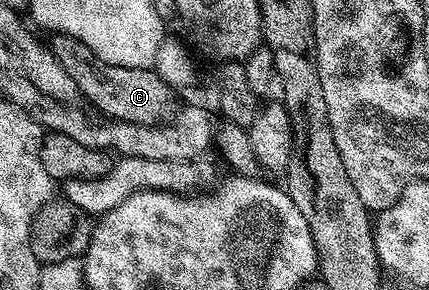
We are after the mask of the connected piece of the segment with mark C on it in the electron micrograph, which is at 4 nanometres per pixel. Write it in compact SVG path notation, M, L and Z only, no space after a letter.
M55 33L50 40L52 53L75 84L77 93L84 96L87 105L99 115L131 124L152 125L166 115L172 89L152 68L114 66L102 63L91 55L89 47L73 36Z

